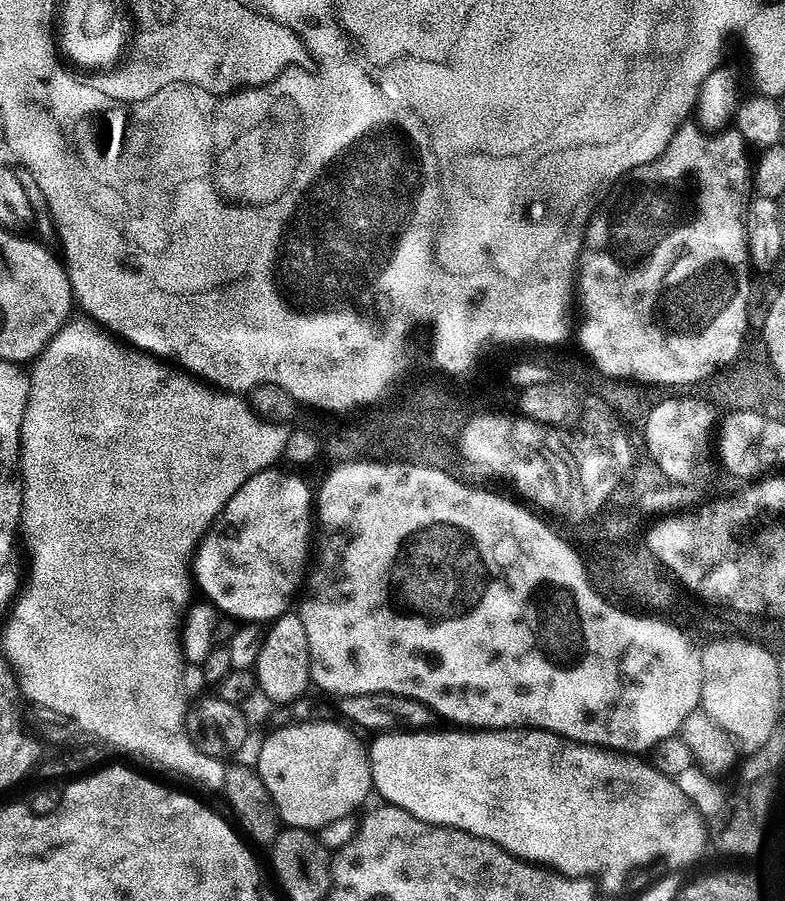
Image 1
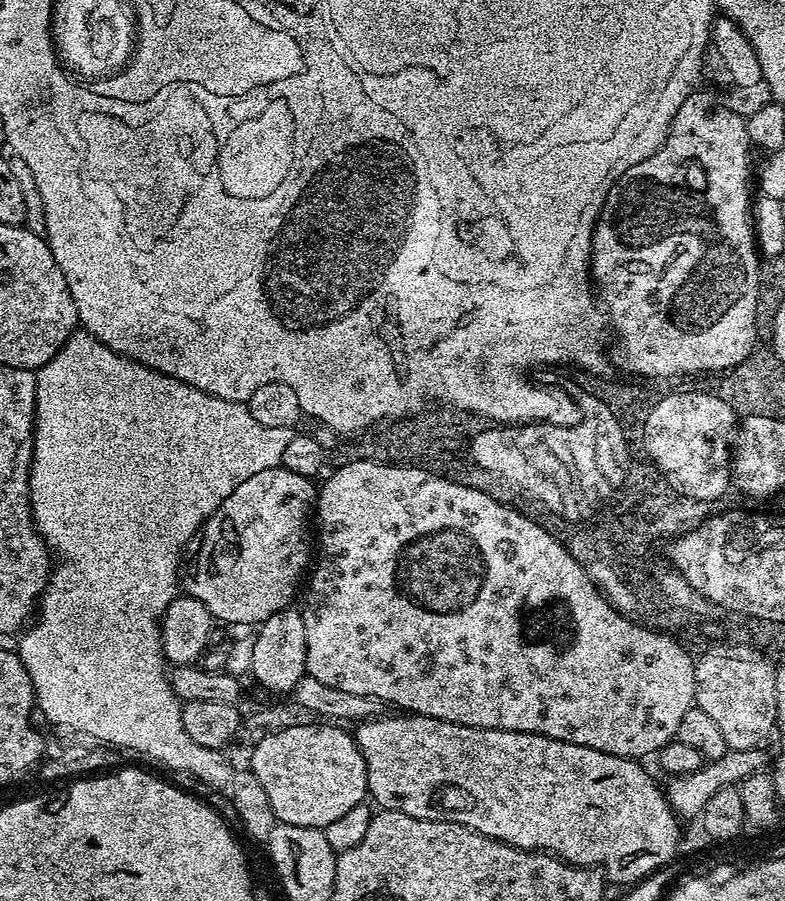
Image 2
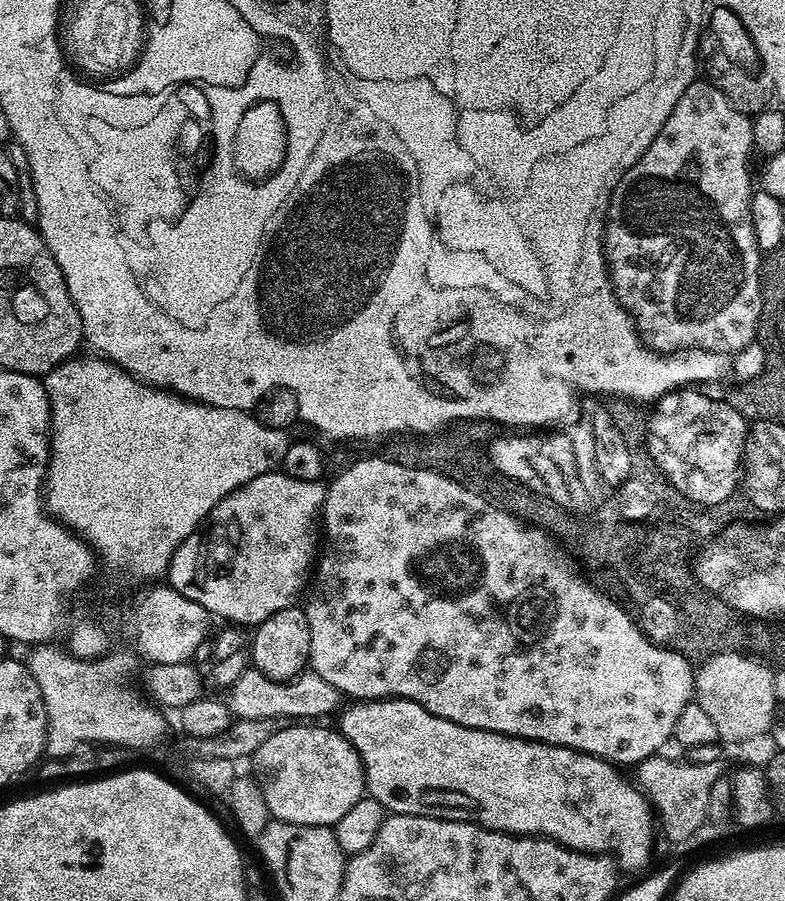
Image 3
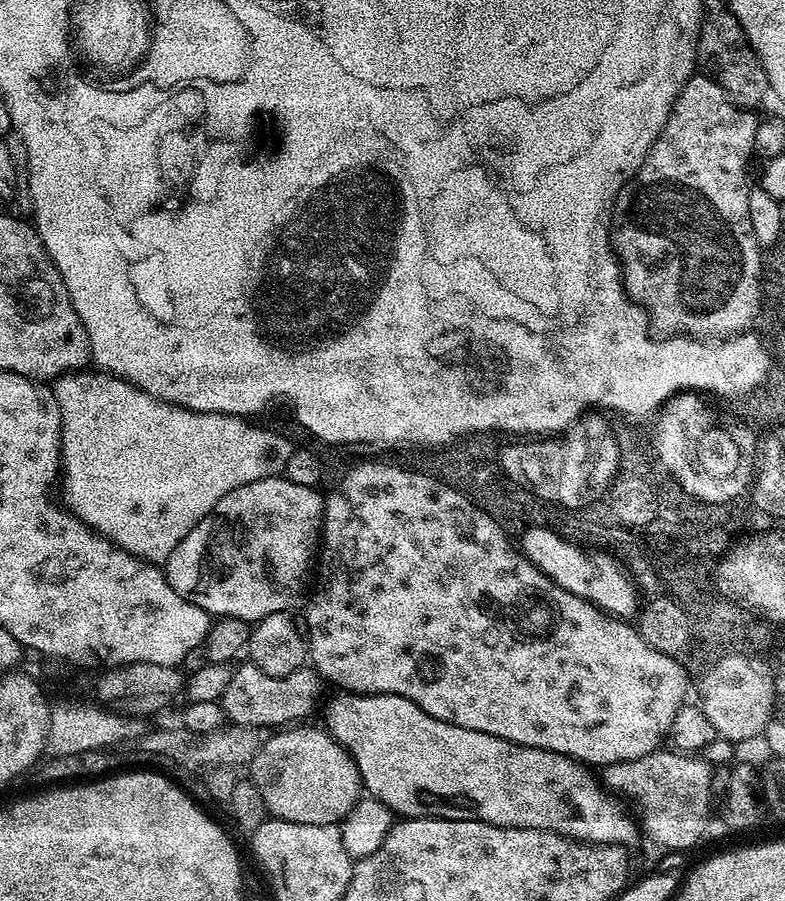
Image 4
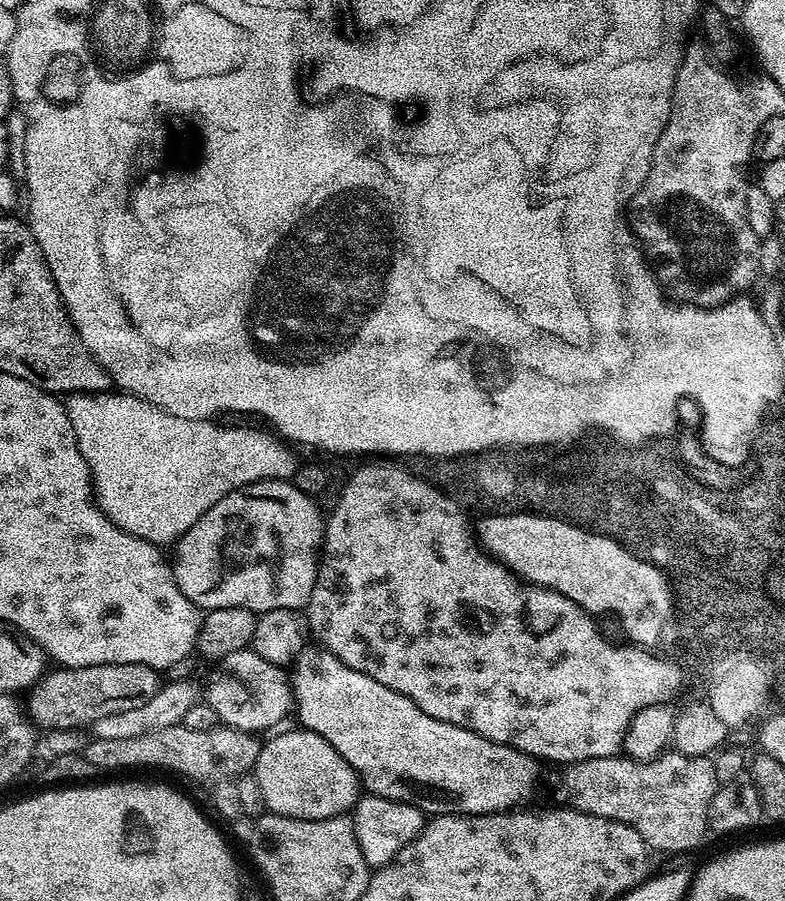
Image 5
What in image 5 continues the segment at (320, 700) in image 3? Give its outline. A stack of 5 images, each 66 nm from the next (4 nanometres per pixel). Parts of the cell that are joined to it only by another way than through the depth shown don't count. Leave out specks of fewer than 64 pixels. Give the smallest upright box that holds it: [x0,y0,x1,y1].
[204,650,294,734]

